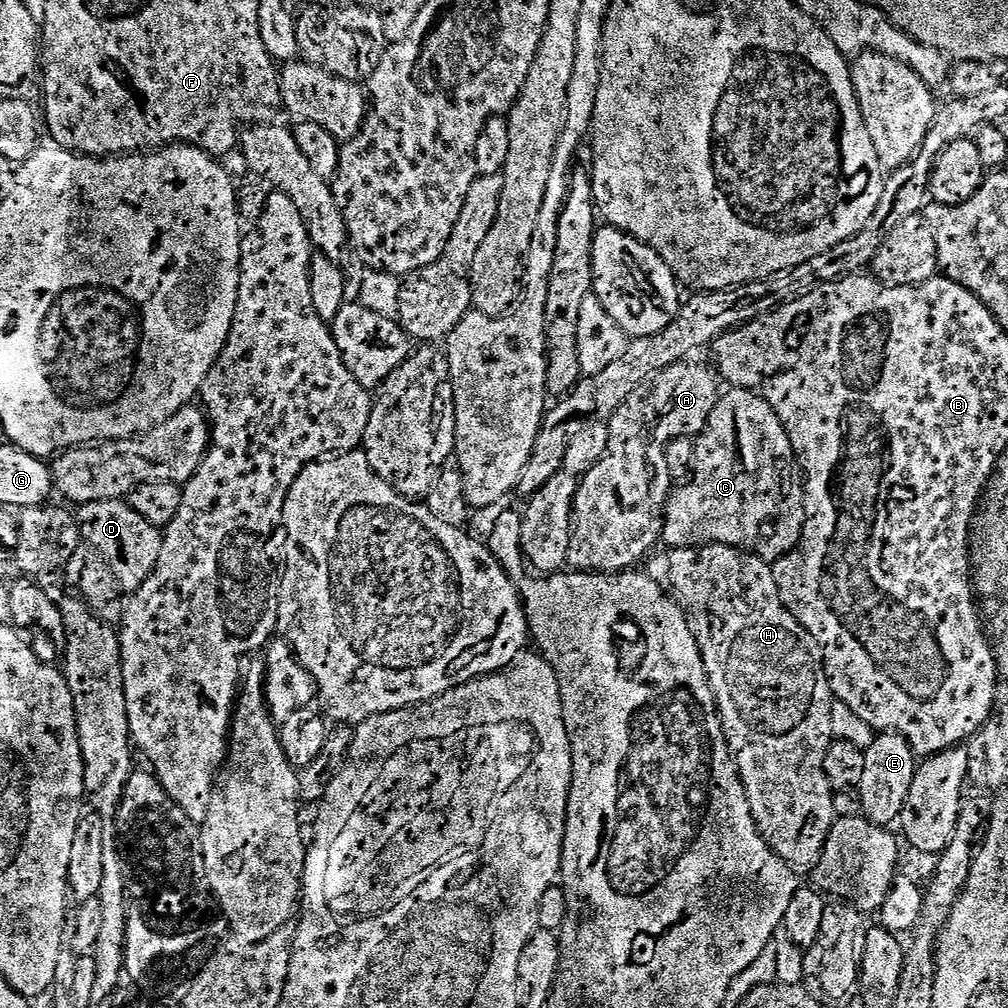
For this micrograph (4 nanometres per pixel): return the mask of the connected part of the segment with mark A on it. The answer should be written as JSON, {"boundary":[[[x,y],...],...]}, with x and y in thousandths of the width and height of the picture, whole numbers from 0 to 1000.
{"boundary":[[[676,359],[657,367],[643,381],[629,387],[623,398],[613,403],[613,411],[609,411],[609,415],[603,418],[605,442],[601,442],[601,454],[597,454],[597,458],[593,458],[589,466],[579,471],[571,485],[567,538],[563,551],[563,560],[570,566],[592,569],[621,567],[630,564],[634,561],[631,559],[651,539],[656,539],[659,531],[659,509],[669,487],[667,468],[663,465],[663,443],[667,437],[675,437],[678,433],[693,434],[702,422],[702,416],[712,396],[711,374],[707,366],[687,360],[690,359]]]}

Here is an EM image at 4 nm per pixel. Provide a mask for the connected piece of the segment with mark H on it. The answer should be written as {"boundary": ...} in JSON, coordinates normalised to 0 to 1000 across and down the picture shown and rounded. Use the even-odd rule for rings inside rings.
{"boundary":[[[699,540],[693,544],[672,544],[664,547],[663,552],[663,575],[665,587],[673,596],[676,603],[683,608],[684,616],[687,620],[687,628],[690,630],[690,636],[694,642],[694,648],[698,654],[704,679],[708,685],[710,699],[716,712],[718,727],[722,733],[722,739],[726,745],[726,751],[730,753],[730,763],[734,765],[734,774],[738,778],[740,790],[744,796],[744,804],[748,808],[748,815],[756,827],[756,831],[785,861],[793,862],[813,849],[817,842],[817,837],[825,825],[825,818],[831,813],[829,806],[829,793],[831,787],[823,776],[823,744],[827,736],[831,733],[829,726],[829,698],[831,691],[827,685],[827,677],[821,668],[821,658],[817,652],[817,642],[788,613],[788,609],[779,601],[774,592],[772,577],[766,568],[767,561],[737,544],[726,544],[722,540]]]}

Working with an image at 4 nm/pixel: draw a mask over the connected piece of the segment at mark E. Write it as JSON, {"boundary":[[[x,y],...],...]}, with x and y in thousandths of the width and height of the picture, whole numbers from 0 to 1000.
{"boundary":[[[877,724],[869,735],[864,735],[861,751],[863,764],[859,764],[859,776],[855,783],[857,789],[856,805],[872,817],[889,819],[896,814],[907,788],[907,776],[915,757],[915,743],[908,732],[896,724]]]}

